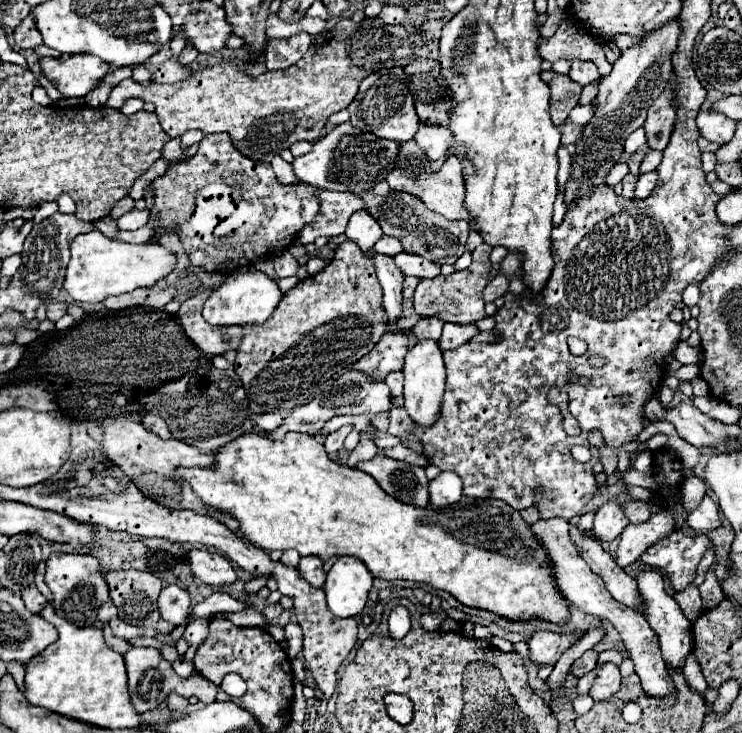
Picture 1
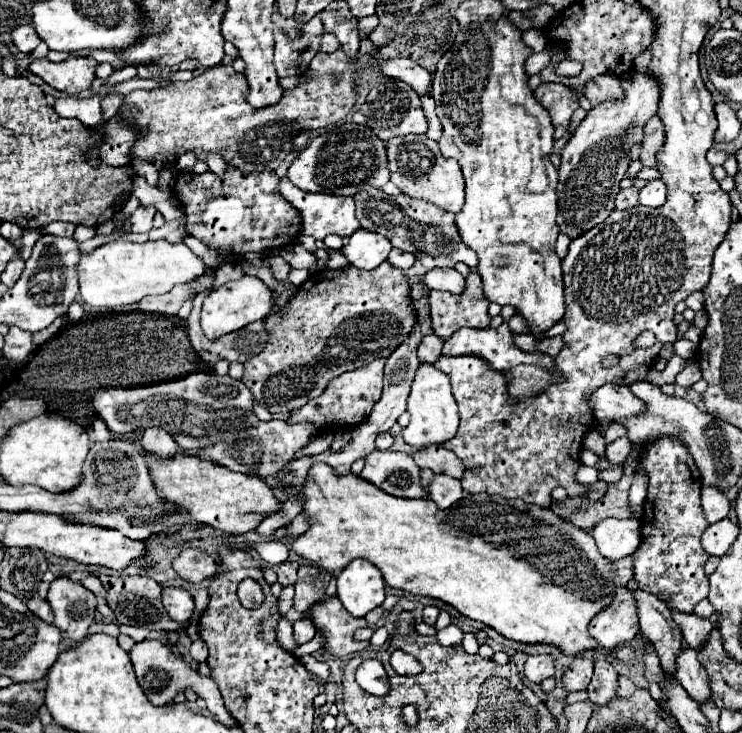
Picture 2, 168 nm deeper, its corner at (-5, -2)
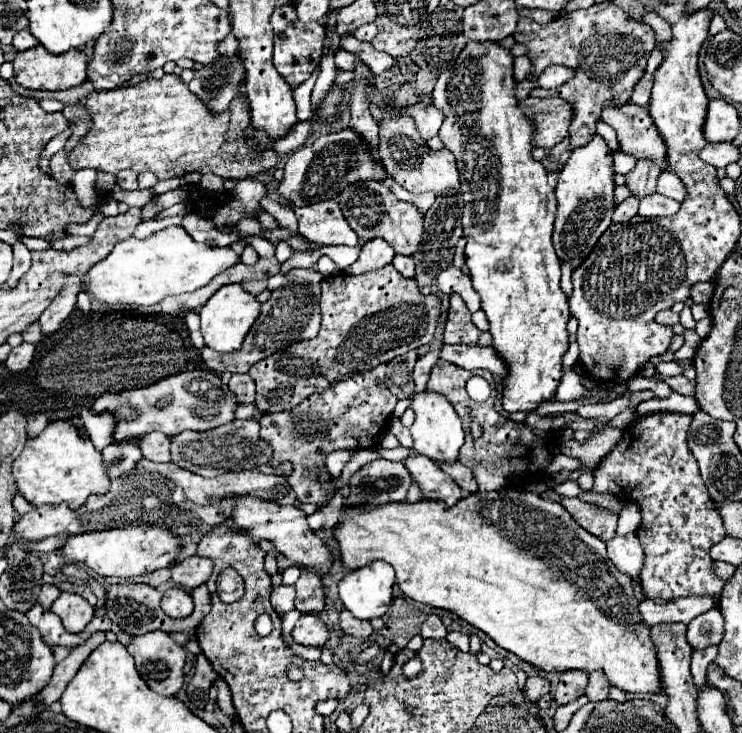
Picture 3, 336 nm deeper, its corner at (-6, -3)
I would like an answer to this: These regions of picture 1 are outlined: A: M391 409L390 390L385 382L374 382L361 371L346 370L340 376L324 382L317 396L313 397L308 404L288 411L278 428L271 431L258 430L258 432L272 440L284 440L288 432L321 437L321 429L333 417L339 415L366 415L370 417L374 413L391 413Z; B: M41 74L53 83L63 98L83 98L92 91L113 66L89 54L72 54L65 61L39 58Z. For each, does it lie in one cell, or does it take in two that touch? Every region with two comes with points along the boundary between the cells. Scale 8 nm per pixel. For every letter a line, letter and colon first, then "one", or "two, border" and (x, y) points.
A: one
B: one

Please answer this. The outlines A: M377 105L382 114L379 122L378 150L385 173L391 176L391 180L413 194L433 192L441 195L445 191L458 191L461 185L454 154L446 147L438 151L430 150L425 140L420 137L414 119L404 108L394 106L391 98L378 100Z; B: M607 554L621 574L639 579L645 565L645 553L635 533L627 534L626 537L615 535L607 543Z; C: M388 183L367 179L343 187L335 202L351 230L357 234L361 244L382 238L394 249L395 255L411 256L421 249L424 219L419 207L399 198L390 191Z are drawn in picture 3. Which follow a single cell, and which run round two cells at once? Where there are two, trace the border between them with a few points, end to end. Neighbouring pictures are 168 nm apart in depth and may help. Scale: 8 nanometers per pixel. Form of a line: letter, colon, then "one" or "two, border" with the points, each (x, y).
A: one
B: one
C: one

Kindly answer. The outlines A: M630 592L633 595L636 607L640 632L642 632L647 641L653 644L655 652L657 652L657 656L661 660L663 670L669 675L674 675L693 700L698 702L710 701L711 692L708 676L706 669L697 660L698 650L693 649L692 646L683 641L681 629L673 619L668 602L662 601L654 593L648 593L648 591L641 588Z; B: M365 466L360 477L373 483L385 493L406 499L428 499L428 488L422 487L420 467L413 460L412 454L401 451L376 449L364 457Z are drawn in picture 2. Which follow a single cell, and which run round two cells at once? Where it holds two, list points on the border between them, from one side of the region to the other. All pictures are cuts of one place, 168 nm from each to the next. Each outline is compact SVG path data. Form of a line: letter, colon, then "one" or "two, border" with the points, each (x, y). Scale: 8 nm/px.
A: two, border (683, 641), (673, 659), (674, 674)
B: one

